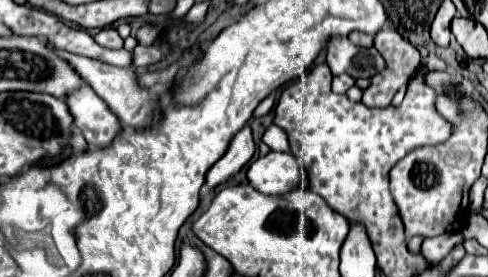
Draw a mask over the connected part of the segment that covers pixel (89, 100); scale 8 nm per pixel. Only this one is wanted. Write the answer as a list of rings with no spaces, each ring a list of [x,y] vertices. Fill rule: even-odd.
[[[80,86],[64,100],[74,118],[74,126],[80,128],[90,148],[104,148],[114,140],[120,130],[118,118],[90,86]]]

